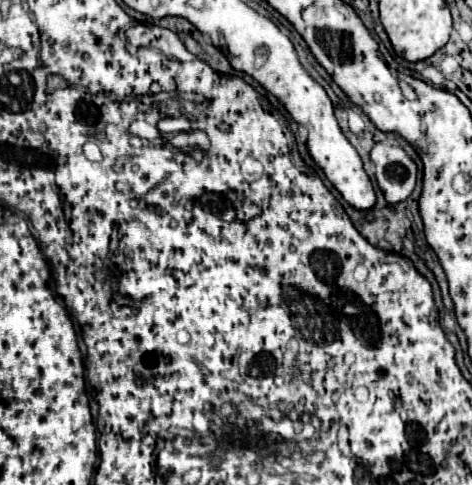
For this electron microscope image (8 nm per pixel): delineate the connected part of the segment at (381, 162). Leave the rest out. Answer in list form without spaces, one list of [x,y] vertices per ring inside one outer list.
[[[377,142],[371,150],[377,168],[377,184],[389,204],[407,200],[417,184],[417,164],[403,148]]]

